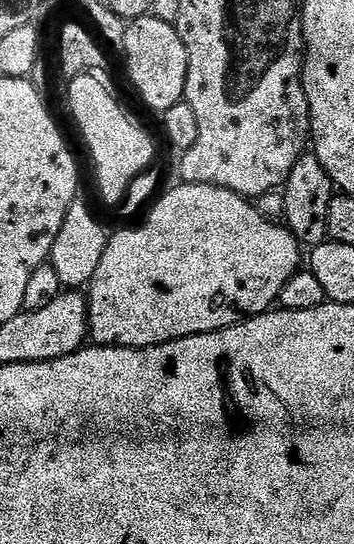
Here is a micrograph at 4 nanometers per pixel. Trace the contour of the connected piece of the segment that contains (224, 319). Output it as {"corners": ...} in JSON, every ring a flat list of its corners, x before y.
{"corners":[[173,185,168,194,162,196,162,200,158,200,158,208,154,208,154,212,150,212,148,218,139,224,120,229,124,230,118,231,117,234,113,233,109,237,106,252,102,252,102,261,98,264,98,272,94,272,90,289,86,294,90,338,93,343,101,346,132,346,135,350,141,350,147,346,161,346,164,342,173,342,186,336,209,334,215,330,224,330,227,326,235,326,237,322,273,309,282,288,286,288,286,280,290,280,290,276,294,276,302,266,300,262,302,243,292,234,287,225,271,218,263,218,249,199,241,194,235,194,233,190,228,190,224,186]]}

